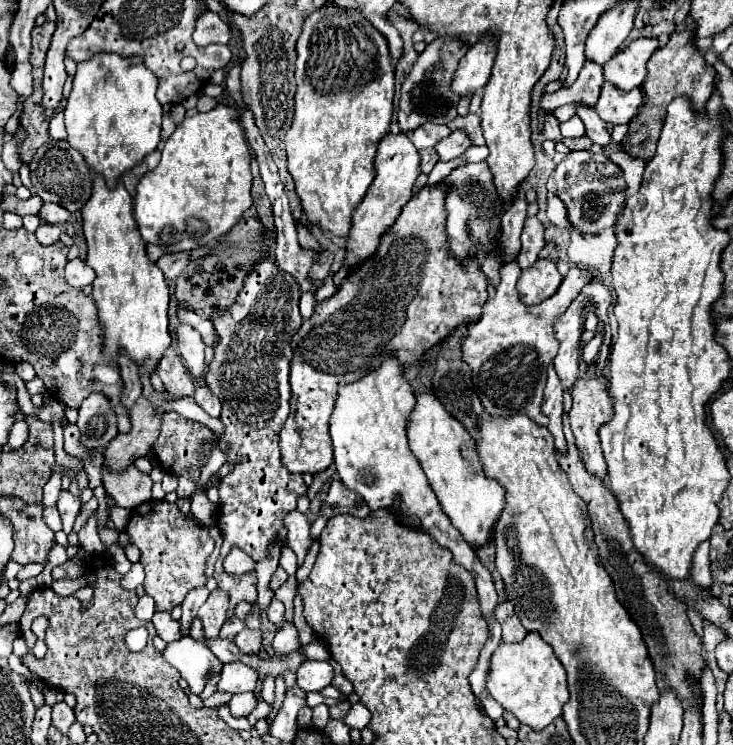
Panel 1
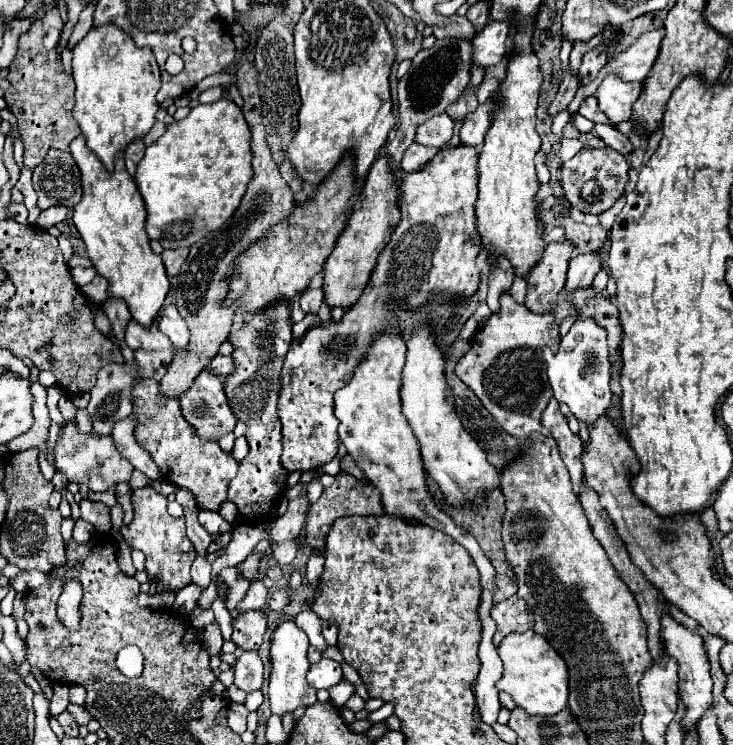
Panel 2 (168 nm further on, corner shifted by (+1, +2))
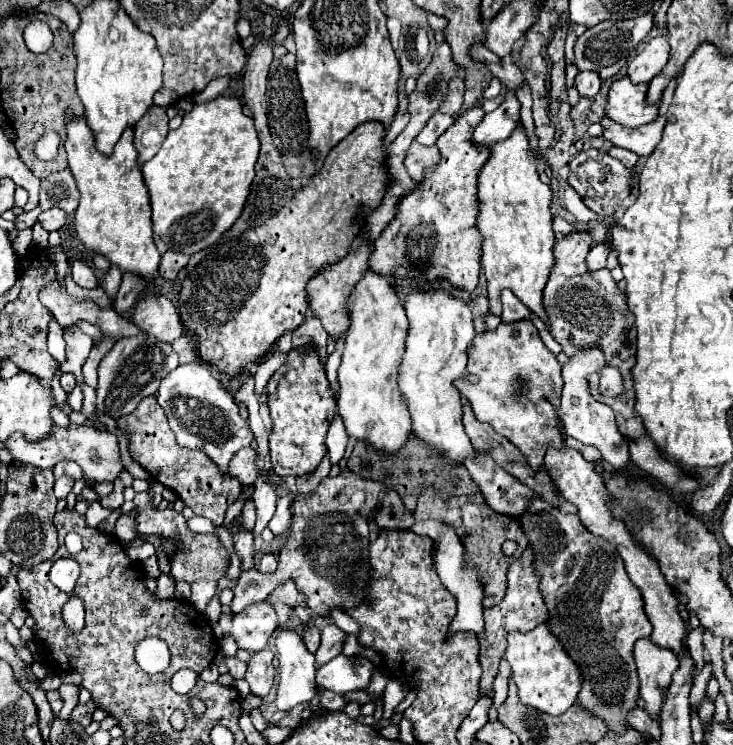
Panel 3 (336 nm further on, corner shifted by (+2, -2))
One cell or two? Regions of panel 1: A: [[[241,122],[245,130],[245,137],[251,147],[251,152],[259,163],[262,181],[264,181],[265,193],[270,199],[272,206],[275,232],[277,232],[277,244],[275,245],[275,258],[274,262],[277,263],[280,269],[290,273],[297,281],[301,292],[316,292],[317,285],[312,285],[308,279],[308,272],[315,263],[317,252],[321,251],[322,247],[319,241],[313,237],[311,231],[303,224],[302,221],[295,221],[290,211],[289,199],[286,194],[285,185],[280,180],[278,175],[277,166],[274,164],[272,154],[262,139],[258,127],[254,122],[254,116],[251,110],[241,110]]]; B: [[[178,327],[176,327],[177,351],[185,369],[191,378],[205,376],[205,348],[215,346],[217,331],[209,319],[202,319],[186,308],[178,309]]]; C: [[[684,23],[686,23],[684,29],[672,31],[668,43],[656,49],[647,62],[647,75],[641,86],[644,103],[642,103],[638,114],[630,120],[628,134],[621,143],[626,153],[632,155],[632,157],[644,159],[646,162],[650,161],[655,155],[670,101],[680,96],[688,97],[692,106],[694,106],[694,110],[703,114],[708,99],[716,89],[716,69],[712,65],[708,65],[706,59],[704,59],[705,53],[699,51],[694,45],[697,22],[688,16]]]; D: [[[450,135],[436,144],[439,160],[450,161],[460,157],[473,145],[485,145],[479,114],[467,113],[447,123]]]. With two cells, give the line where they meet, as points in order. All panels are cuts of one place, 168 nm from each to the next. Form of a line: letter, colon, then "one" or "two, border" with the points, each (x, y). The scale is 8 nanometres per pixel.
A: two, border (295, 221), (294, 226), (299, 244), (316, 252)
B: two, border (180, 322), (187, 322), (199, 334), (206, 345)
C: one
D: two, border (450, 131), (454, 129), (463, 130), (473, 144)

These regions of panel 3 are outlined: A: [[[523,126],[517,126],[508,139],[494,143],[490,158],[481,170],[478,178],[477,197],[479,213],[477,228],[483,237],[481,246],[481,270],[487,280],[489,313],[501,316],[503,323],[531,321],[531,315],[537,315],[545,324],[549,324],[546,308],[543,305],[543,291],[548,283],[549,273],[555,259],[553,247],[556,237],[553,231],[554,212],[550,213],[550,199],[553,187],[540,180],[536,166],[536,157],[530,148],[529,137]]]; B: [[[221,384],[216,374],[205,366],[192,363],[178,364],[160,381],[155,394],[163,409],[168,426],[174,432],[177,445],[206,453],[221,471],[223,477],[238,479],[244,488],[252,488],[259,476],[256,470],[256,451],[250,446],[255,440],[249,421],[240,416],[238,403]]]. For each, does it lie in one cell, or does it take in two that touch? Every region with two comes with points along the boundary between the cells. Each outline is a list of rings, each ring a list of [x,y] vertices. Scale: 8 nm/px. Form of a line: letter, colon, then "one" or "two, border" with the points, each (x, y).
A: two, border (532, 313), (507, 287), (500, 294), (501, 315)
B: two, border (249, 446), (243, 447), (229, 461), (228, 469), (231, 475)

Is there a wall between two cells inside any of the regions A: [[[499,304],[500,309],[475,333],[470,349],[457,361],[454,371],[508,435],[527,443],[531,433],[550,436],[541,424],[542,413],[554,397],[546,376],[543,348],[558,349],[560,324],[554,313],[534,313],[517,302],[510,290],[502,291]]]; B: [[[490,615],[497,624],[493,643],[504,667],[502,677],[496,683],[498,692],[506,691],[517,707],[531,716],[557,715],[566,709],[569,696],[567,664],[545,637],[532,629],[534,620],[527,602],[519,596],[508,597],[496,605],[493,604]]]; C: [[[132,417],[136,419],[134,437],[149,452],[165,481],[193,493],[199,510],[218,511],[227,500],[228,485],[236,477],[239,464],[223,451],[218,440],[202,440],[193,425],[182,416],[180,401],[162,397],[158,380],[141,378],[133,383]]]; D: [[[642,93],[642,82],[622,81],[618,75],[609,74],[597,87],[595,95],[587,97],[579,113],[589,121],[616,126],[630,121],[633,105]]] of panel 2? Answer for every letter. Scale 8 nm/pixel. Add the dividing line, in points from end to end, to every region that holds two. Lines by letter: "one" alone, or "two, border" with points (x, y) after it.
A: one
B: two, border (531, 628), (522, 632), (507, 634), (497, 646)
C: one
D: two, border (595, 95), (598, 108), (614, 124)

